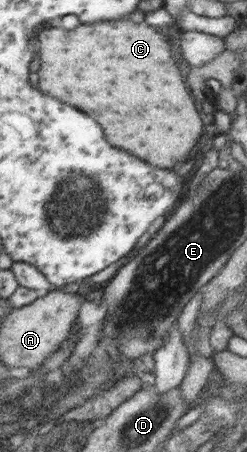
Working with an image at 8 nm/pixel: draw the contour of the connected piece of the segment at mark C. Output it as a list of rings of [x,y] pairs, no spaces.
[[[131,19],[79,25],[73,31],[45,29],[39,35],[39,91],[49,97],[59,97],[59,101],[75,105],[79,111],[95,117],[111,145],[143,157],[143,161],[158,169],[173,168],[175,163],[185,161],[187,153],[197,147],[203,122],[183,83],[179,67],[171,59],[169,43],[163,37],[163,33],[147,23],[133,23]]]

